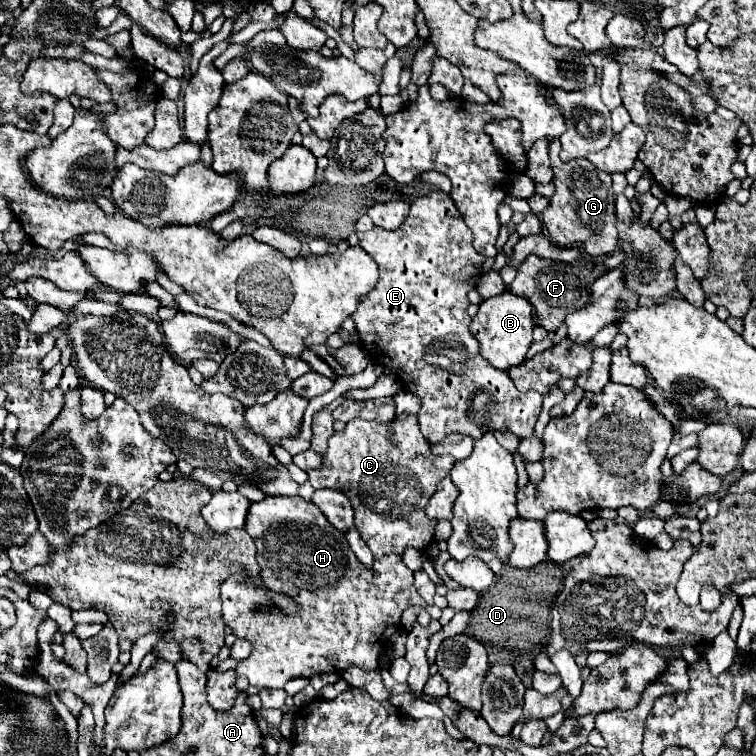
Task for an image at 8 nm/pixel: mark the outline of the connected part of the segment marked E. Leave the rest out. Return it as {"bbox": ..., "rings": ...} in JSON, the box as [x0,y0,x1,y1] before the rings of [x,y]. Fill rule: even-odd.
{"bbox":[352,192,544,444],"rings":[[[430,192],[410,206],[410,214],[398,230],[382,230],[376,226],[370,232],[358,232],[358,238],[360,248],[378,264],[380,280],[372,292],[362,296],[352,318],[368,356],[390,368],[400,378],[402,386],[422,400],[418,422],[424,438],[434,444],[452,432],[480,438],[486,430],[510,430],[518,438],[530,436],[542,410],[544,396],[534,390],[520,392],[508,372],[490,366],[478,354],[478,340],[468,328],[470,316],[466,308],[470,302],[466,294],[476,288],[482,276],[480,264],[486,258],[474,250],[470,230],[462,222],[452,198],[444,192]]]}

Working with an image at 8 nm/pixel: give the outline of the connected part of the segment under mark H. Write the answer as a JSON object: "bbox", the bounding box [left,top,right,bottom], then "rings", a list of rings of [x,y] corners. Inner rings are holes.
{"bbox":[222,496,428,690],"rings":[[[276,496],[254,502],[250,506],[244,530],[254,540],[264,540],[256,542],[256,560],[262,574],[260,584],[254,584],[246,576],[230,576],[222,584],[222,612],[226,626],[232,628],[236,638],[248,640],[252,644],[252,654],[236,666],[236,674],[246,678],[250,686],[274,690],[282,688],[294,676],[312,678],[316,674],[342,672],[350,666],[376,670],[384,640],[388,644],[390,636],[400,628],[402,612],[410,606],[428,606],[414,590],[412,570],[402,562],[402,556],[386,554],[380,560],[374,560],[372,568],[366,568],[354,556],[346,536],[330,526],[318,506],[306,502],[300,496]],[[268,592],[282,592],[288,598],[294,598],[294,602],[298,602],[298,612],[286,614],[286,610],[280,610],[280,616],[272,616],[276,604]]]}

